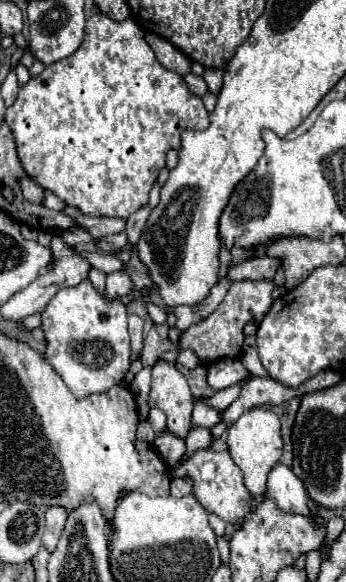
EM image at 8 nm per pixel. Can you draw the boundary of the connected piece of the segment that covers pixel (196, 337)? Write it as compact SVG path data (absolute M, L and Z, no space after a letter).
M253 280L231 282L231 288L229 288L225 300L219 304L219 308L209 318L205 318L203 322L187 328L181 334L177 348L179 350L185 350L185 348L193 350L201 364L211 364L219 358L239 358L241 346L243 346L243 326L251 318L255 318L257 322L263 320L263 316L269 312L271 304L273 304L273 298L271 298L273 288L275 288L273 282L267 282L267 280L261 280L261 282L253 282Z

